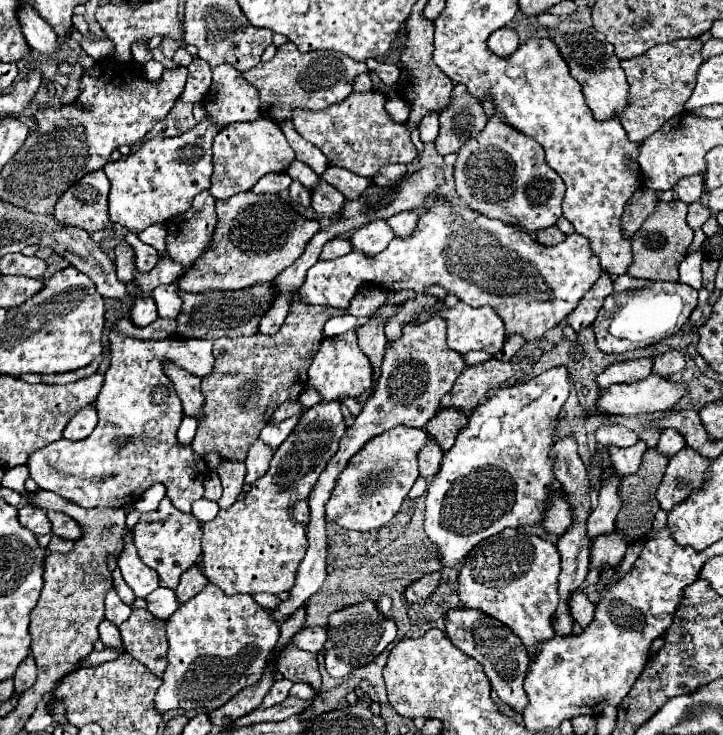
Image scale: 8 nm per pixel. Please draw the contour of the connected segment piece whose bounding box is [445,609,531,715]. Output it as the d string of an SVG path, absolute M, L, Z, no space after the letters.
M451 609L445 617L445 631L453 645L459 647L465 655L475 657L487 671L489 683L493 691L499 695L499 699L507 703L517 715L523 715L523 709L527 707L527 693L523 689L523 681L527 677L531 659L527 657L527 649L521 643L521 639L513 631L503 627L503 623L475 609Z

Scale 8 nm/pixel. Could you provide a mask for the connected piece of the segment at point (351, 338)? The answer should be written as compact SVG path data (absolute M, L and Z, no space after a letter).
M356 329L321 343L321 349L313 357L313 363L309 367L309 385L319 391L321 403L343 399L343 397L361 397L367 389L371 389L373 367L367 361L367 355L358 347Z

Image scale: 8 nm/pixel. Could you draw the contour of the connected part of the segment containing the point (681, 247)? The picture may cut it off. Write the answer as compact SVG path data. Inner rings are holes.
M675 199L669 203L659 203L655 213L641 225L641 229L631 237L633 263L627 269L627 275L637 279L663 279L679 281L679 263L685 259L689 245L693 243L693 231L685 223L687 203Z

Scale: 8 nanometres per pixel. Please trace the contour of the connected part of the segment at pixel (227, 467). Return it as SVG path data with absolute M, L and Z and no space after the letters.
M223 461L223 465L217 469L219 479L223 483L223 495L217 501L221 509L231 507L239 493L243 491L243 479L245 479L245 465L239 461Z

